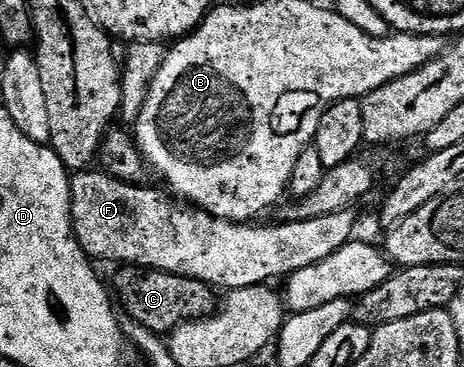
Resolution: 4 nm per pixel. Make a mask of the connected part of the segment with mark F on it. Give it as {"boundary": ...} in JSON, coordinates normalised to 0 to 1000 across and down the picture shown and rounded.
{"boundary":[[[224,466],[200,469],[159,469],[149,507],[157,635],[177,684],[211,714],[261,711],[252,717],[263,725],[291,722],[420,757],[491,793],[621,757],[636,738],[705,706],[763,643],[761,569],[683,597],[558,619],[476,599],[431,564],[386,556],[353,518],[304,515],[313,510],[261,493]]]}

